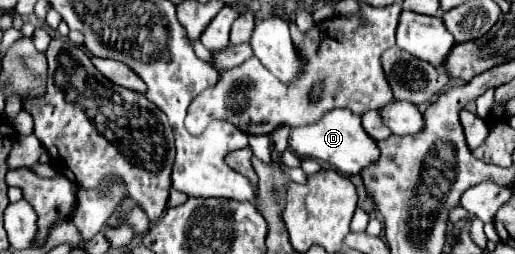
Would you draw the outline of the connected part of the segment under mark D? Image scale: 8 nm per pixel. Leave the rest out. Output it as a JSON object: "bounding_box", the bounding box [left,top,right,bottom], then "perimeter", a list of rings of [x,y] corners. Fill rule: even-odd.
{"bounding_box":[289,109,379,175],"perimeter":[[[333,109],[311,125],[291,127],[289,147],[299,157],[321,159],[325,163],[331,163],[337,171],[345,175],[357,175],[365,165],[379,157],[377,143],[371,141],[371,137],[367,137],[367,133],[361,127],[361,117],[353,115],[349,109]]]}

